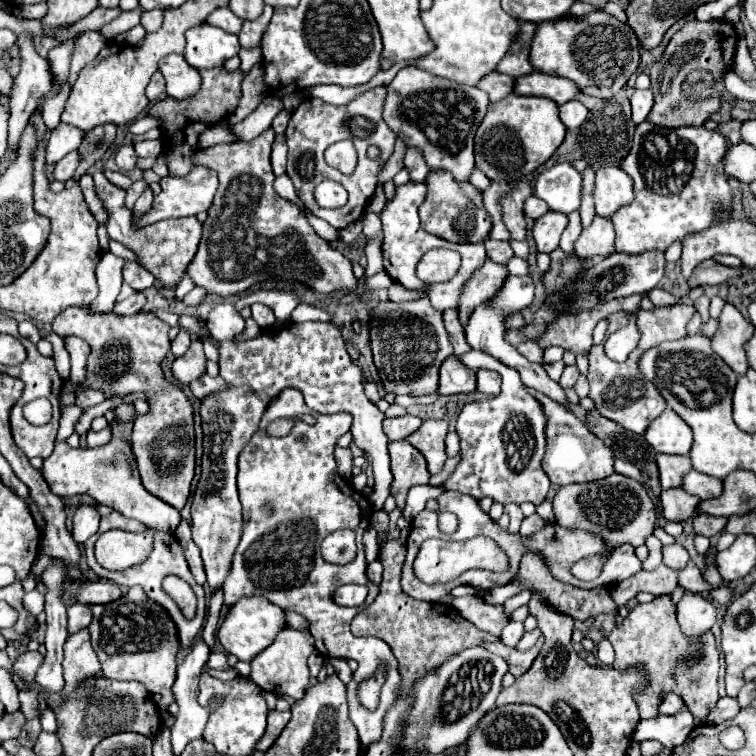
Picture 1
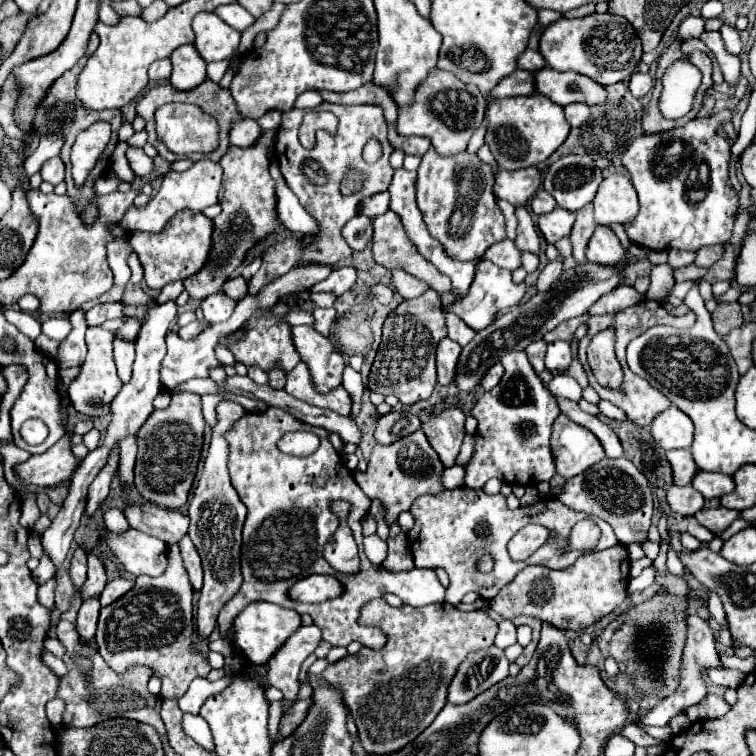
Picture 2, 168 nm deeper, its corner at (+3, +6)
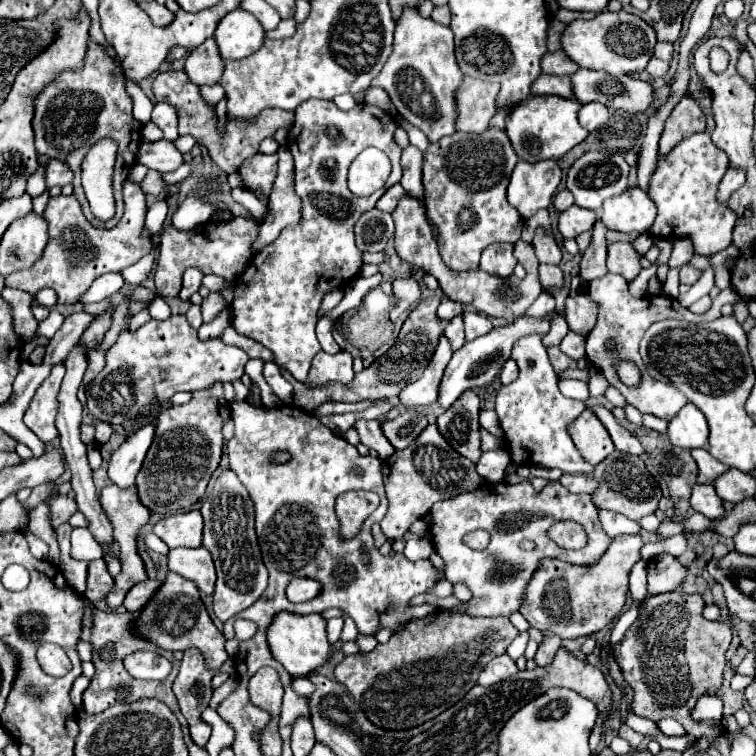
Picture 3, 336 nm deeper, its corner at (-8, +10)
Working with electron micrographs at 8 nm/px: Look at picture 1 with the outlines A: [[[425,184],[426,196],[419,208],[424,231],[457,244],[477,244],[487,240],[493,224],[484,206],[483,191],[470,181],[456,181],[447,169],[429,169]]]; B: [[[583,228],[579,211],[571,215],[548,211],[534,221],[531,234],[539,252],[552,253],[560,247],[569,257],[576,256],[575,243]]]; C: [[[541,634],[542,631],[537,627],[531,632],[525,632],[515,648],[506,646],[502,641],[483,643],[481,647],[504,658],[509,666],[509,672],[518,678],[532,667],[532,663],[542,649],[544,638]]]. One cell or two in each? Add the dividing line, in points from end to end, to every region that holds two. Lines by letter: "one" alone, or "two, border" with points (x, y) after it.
A: one
B: two, border (568, 215), (567, 226), (561, 234), (559, 246)
C: two, border (540, 635), (527, 649), (514, 649)

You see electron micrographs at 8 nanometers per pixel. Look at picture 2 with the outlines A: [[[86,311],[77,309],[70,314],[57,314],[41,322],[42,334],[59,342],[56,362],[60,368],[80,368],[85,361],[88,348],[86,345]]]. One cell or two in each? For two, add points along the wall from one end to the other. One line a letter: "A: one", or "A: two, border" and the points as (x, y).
A: two, border (67, 315), (71, 329), (60, 343)

